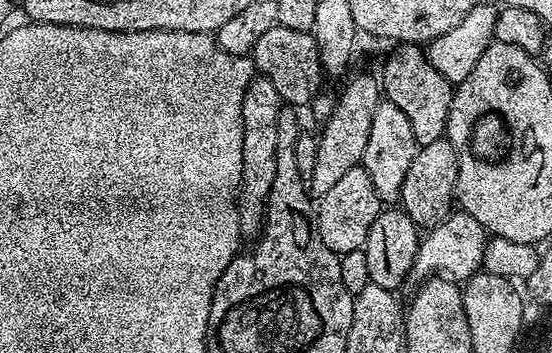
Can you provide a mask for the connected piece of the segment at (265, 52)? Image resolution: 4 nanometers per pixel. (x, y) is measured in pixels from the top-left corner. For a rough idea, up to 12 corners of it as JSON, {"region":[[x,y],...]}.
{"region":[[273,26],[250,54],[283,103],[323,89],[313,33]]}

